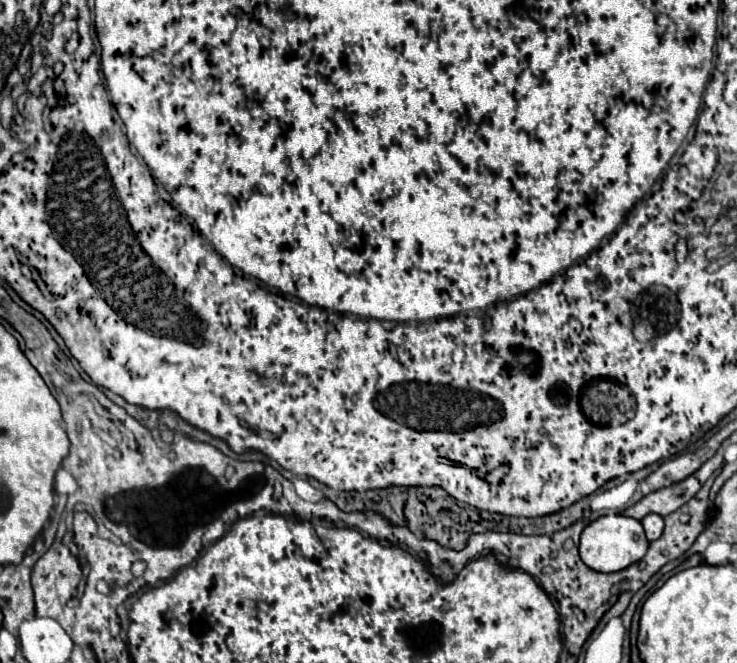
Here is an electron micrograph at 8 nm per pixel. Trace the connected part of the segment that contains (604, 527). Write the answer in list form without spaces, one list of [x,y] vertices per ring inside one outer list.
[[[613,513],[613,515],[605,515],[605,517],[595,519],[593,523],[589,523],[583,529],[579,553],[581,553],[581,559],[587,567],[601,571],[601,573],[615,573],[615,571],[629,567],[631,563],[641,561],[643,555],[647,553],[647,547],[649,547],[649,541],[645,537],[643,525],[633,517]]]

